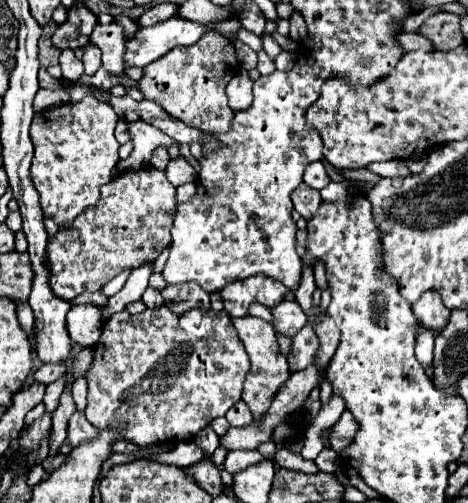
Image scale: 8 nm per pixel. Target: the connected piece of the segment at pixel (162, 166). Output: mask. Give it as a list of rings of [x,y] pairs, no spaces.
[[[158,147],[158,149],[154,151],[154,155],[152,155],[150,165],[152,165],[152,167],[156,167],[156,169],[160,169],[160,171],[166,171],[168,161],[170,161],[170,157],[168,157],[166,149],[164,149],[164,147]]]

